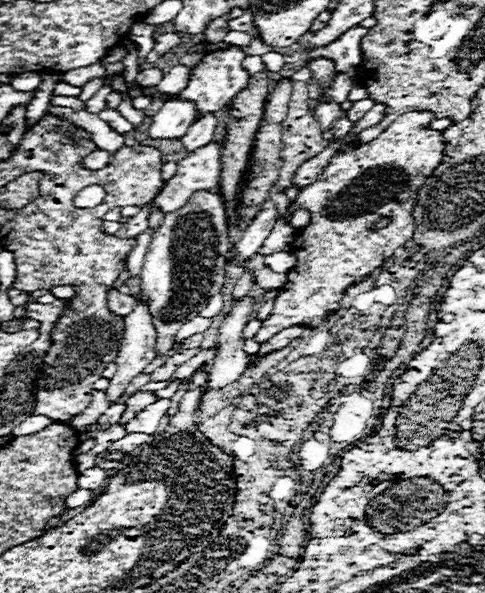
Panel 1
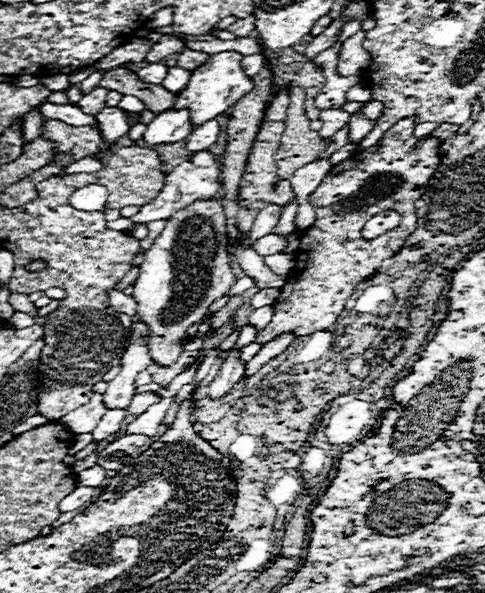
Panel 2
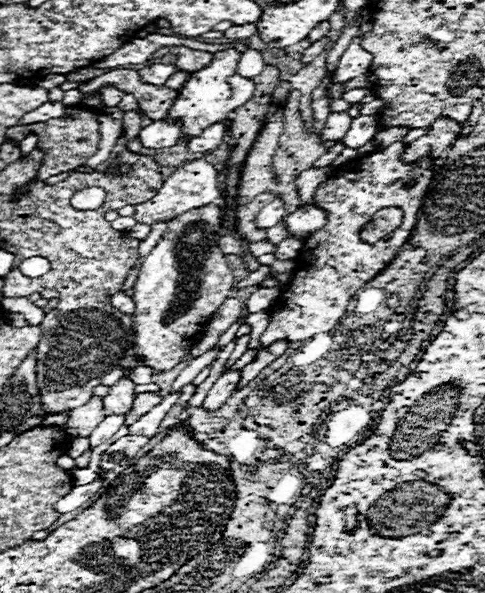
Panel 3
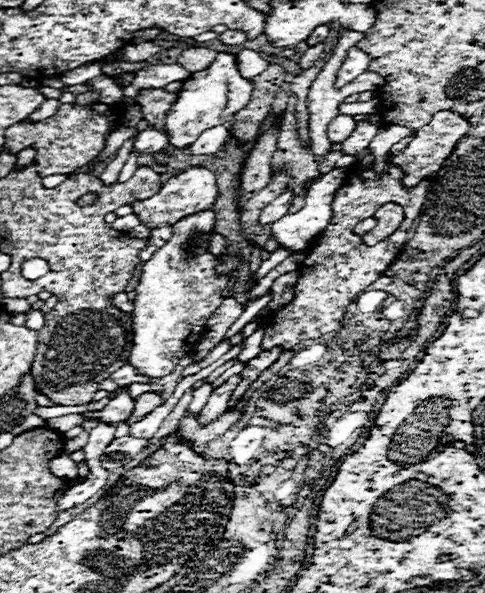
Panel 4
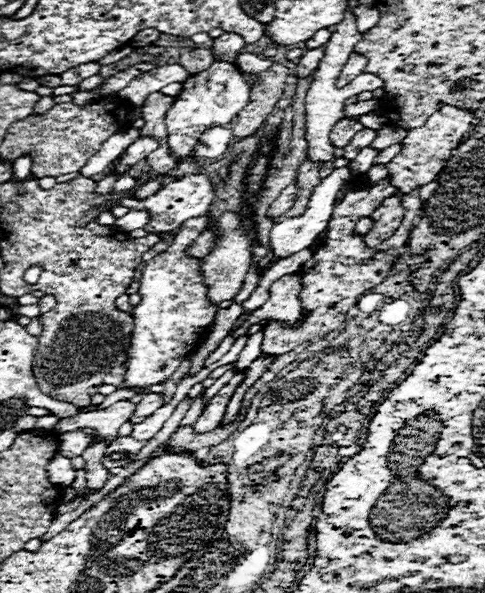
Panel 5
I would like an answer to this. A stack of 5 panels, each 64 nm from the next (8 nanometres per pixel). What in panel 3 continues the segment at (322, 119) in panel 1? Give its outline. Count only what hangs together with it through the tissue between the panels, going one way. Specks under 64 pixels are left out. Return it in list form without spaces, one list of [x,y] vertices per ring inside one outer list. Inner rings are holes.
[[[330,114],[324,130],[322,130],[322,138],[324,140],[332,140],[338,142],[346,136],[346,132],[350,130],[352,124],[352,116],[350,114]]]

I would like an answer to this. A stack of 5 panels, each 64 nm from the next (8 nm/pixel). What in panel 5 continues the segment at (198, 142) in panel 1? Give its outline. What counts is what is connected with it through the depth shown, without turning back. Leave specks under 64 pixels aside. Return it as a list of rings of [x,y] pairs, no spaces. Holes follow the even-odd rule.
[[[216,126],[212,130],[208,130],[202,138],[200,144],[194,148],[198,158],[220,158],[224,152],[228,152],[230,142],[232,142],[232,130],[230,128],[222,128]]]

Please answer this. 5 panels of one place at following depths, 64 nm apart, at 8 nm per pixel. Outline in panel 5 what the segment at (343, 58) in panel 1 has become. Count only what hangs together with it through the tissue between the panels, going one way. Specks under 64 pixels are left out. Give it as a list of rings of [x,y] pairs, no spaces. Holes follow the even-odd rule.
[[[352,54],[352,56],[348,58],[348,62],[344,64],[344,68],[342,68],[340,76],[338,76],[336,86],[344,88],[344,86],[346,86],[348,82],[352,82],[358,74],[362,74],[362,72],[364,72],[364,66],[366,66],[366,58],[364,58],[364,56],[360,56],[360,54]]]

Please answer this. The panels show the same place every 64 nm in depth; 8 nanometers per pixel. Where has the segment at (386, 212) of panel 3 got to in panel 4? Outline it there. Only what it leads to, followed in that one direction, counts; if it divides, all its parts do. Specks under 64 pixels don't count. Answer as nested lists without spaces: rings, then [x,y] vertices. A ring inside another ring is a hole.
[[[388,202],[374,214],[374,218],[376,218],[374,230],[362,236],[366,246],[374,246],[376,242],[382,242],[384,238],[388,238],[400,226],[404,212],[402,212],[402,206],[394,206],[394,202]]]

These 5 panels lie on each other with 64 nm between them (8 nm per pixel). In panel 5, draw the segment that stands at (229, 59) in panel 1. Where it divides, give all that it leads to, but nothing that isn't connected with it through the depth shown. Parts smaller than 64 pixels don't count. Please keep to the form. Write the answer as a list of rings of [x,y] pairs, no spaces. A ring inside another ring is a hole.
[[[214,62],[208,70],[194,74],[188,82],[182,84],[182,92],[174,100],[172,108],[164,116],[168,130],[168,148],[176,160],[192,158],[192,150],[198,144],[200,136],[212,126],[226,126],[236,118],[236,114],[250,102],[250,88],[242,78],[236,64]]]

